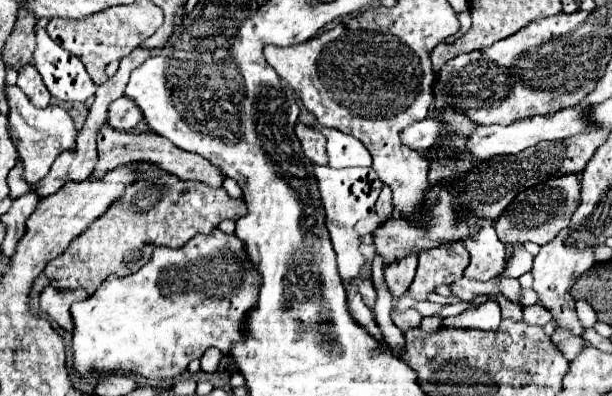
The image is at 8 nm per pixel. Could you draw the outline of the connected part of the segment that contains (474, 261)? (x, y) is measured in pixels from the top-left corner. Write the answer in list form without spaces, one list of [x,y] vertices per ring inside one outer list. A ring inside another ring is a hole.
[[[465,217],[465,221],[469,225],[479,225],[479,233],[463,241],[471,253],[471,263],[465,269],[465,277],[477,281],[499,277],[505,269],[505,245],[499,241],[493,223],[485,223],[475,217]]]

